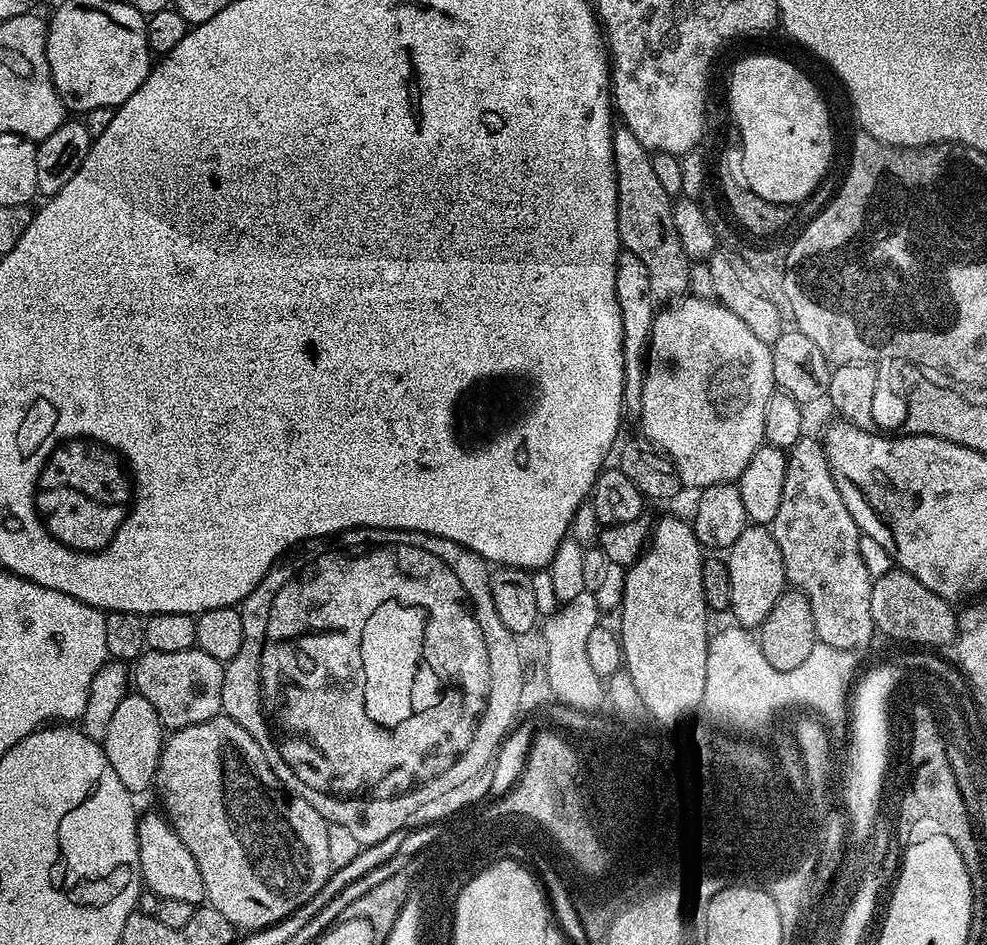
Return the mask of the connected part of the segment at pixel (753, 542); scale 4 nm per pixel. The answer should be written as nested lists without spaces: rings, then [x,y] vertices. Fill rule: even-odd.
[[[749,526],[738,534],[738,542],[727,549],[726,563],[730,574],[730,616],[737,620],[737,625],[755,629],[770,614],[774,602],[786,590],[786,577],[782,554],[778,542],[774,542],[771,531],[764,526]]]

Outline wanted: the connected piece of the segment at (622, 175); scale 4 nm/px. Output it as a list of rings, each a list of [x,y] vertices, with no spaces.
[[[620,126],[613,131],[612,160],[616,163],[616,228],[620,231],[620,243],[627,251],[638,254],[642,262],[646,262],[646,270],[650,270],[653,297],[657,301],[664,300],[660,302],[675,301],[689,291],[692,269],[674,222],[673,197],[669,196],[662,182],[658,182],[658,177],[654,174],[652,156],[648,149],[642,146],[642,142],[638,142],[638,138],[634,138],[629,128]]]

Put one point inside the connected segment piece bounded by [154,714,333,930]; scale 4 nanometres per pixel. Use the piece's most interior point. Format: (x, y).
(253, 871)

